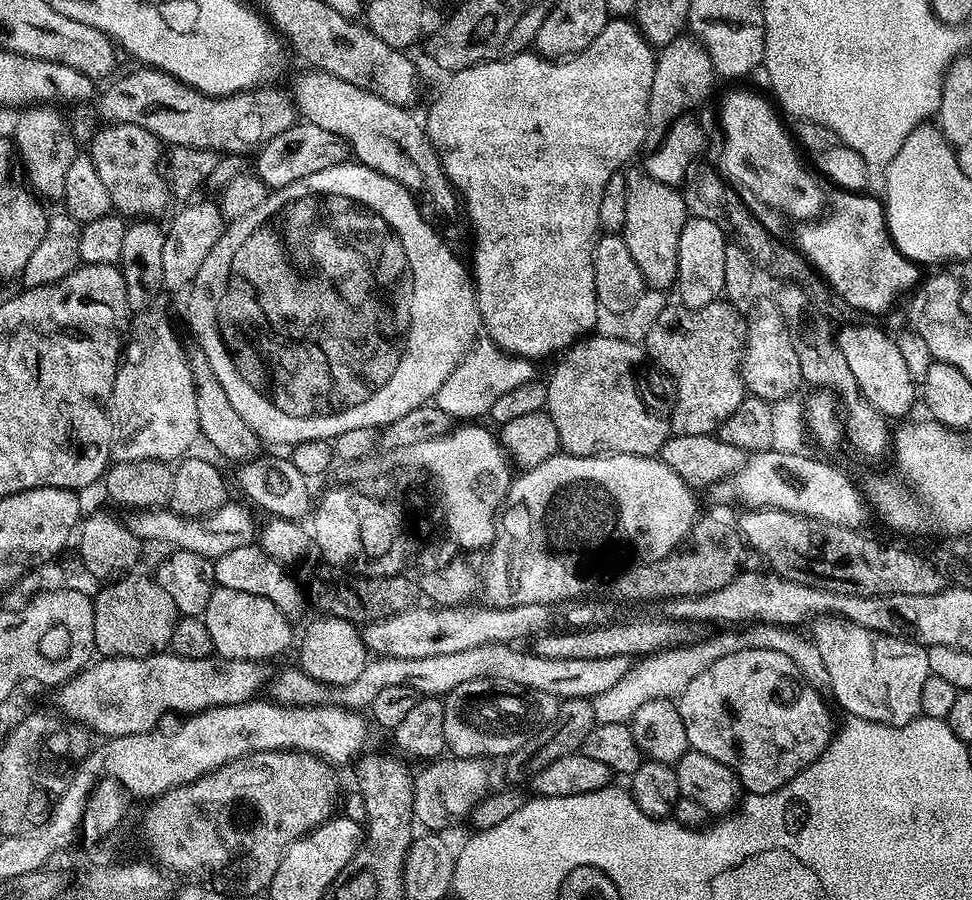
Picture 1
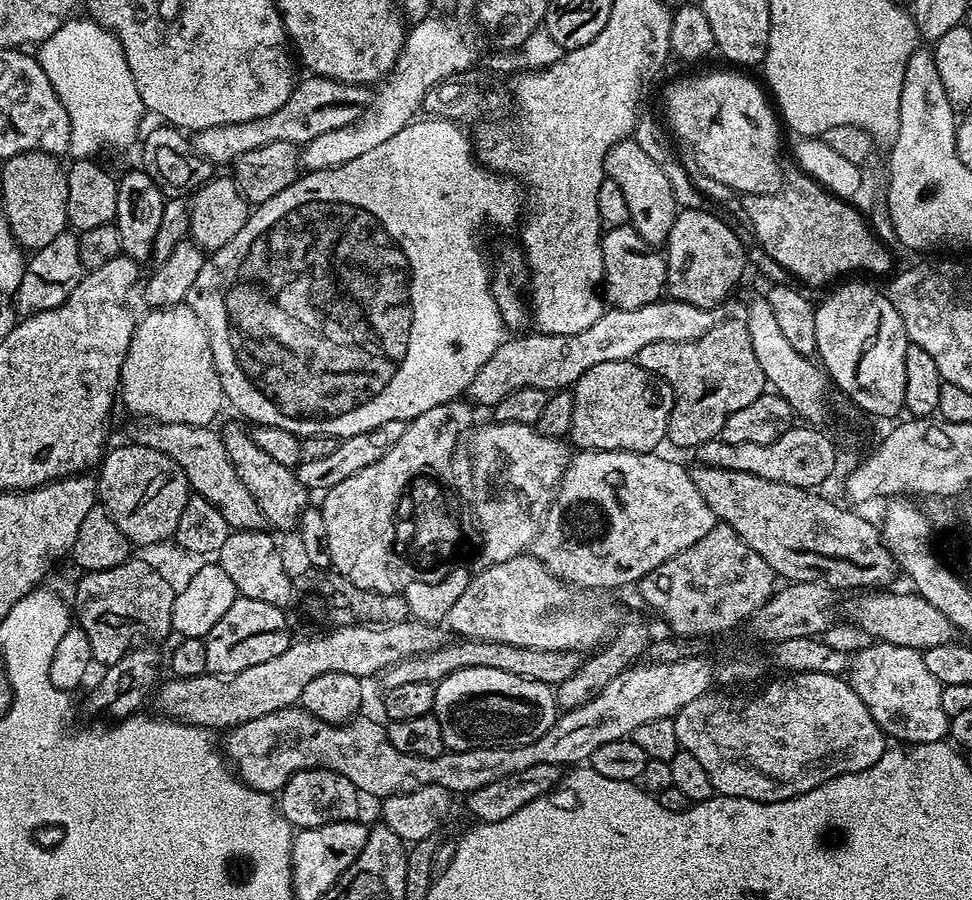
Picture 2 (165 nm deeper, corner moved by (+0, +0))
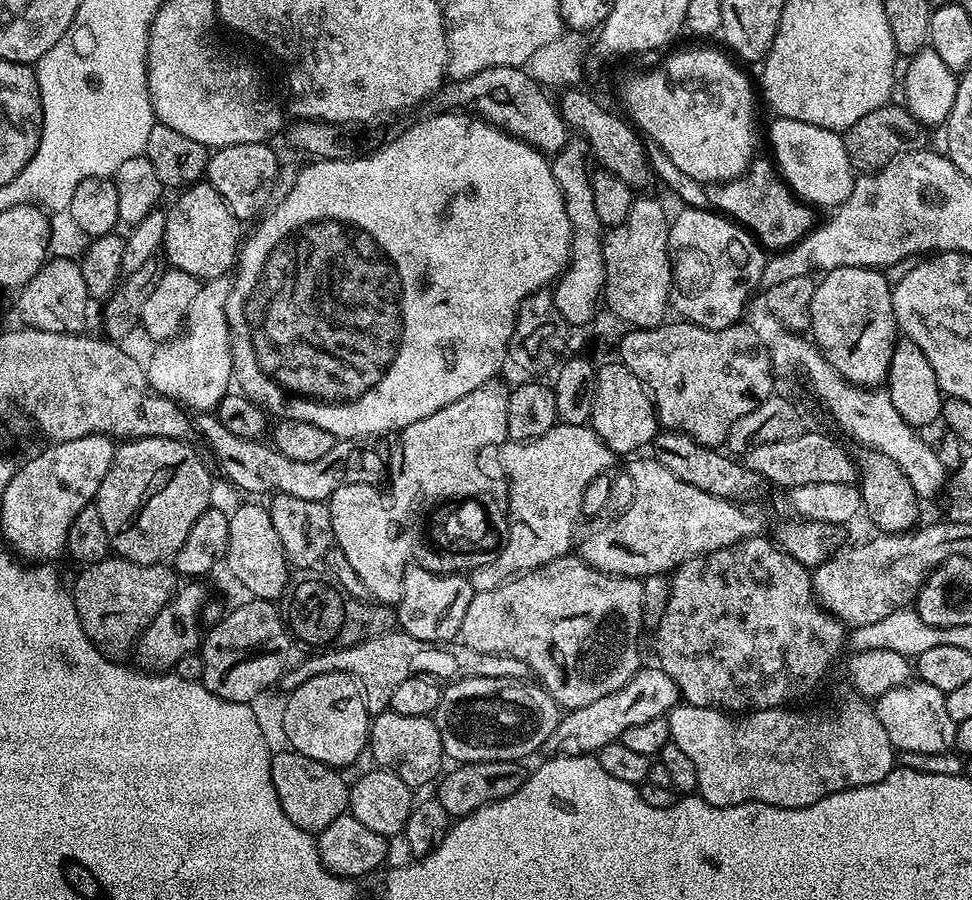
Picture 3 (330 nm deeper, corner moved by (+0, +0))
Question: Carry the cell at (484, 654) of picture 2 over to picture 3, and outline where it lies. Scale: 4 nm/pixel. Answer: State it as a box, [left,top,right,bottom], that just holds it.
[278,630,530,717]

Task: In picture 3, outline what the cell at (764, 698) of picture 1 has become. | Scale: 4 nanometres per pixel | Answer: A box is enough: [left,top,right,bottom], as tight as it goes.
[666,698,898,808]

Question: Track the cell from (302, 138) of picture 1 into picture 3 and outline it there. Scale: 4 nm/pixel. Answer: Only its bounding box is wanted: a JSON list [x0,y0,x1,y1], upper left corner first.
[207,142,278,222]

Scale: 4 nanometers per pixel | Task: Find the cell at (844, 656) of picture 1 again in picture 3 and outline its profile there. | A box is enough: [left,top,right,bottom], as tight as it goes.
[874,680,956,756]

